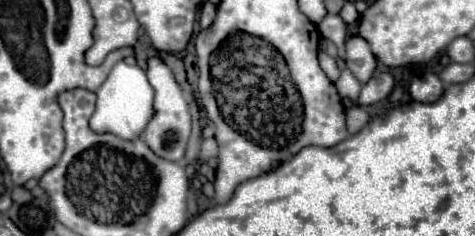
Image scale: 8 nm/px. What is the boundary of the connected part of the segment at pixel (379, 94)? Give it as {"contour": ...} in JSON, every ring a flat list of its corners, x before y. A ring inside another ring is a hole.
{"contour":[[381,72,377,76,373,76,361,90,361,96,359,96,359,106,369,106,373,102,379,102,383,98,387,98,393,90,393,76,389,72]]}

